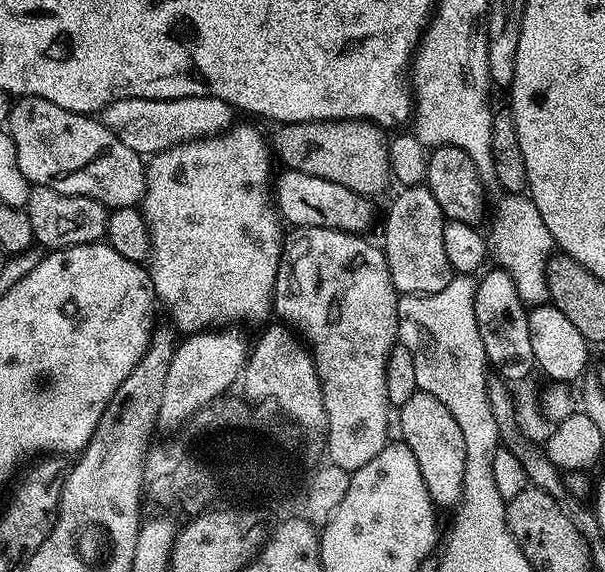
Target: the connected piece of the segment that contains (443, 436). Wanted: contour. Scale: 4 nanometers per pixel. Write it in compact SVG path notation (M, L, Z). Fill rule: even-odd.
M417 390L398 410L397 427L398 423L400 438L417 457L418 468L421 469L432 502L439 507L458 504L464 483L465 437L457 421L453 421L453 413L449 413L449 409L437 397Z

